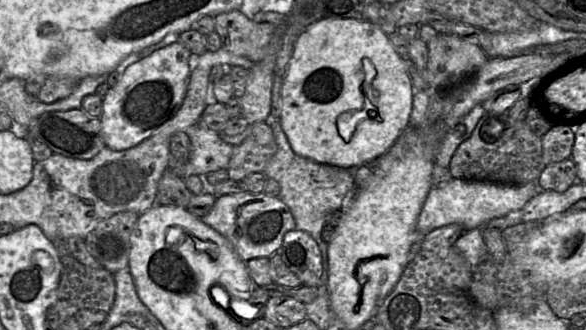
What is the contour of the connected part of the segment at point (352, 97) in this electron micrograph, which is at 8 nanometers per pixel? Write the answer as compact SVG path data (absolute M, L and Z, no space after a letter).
M322 18L295 43L281 87L278 122L298 156L354 170L384 155L409 125L413 94L407 66L378 26L366 20Z

